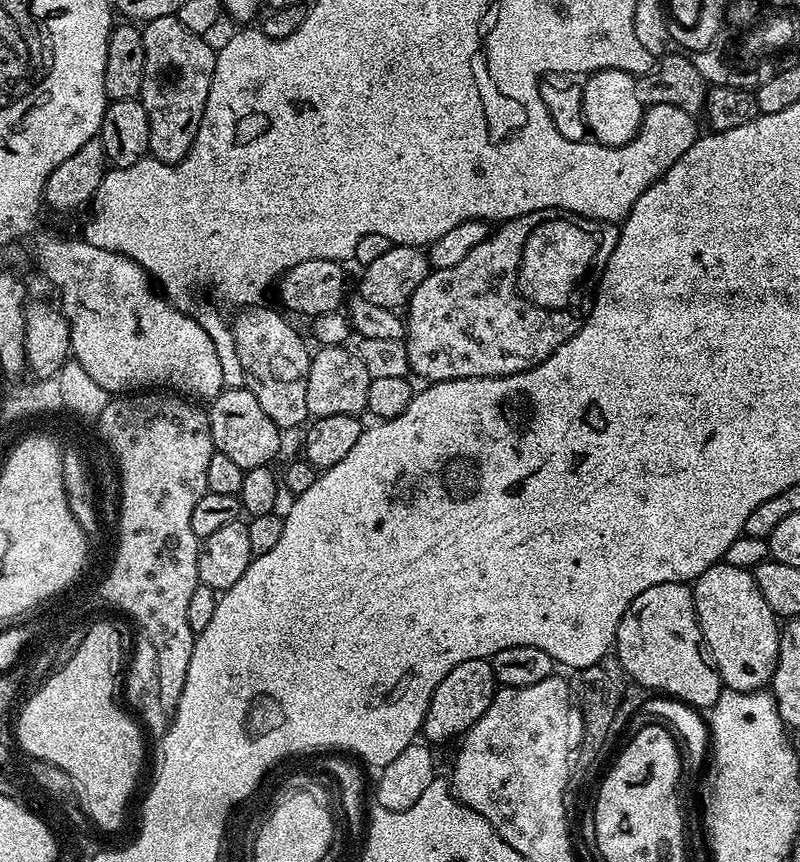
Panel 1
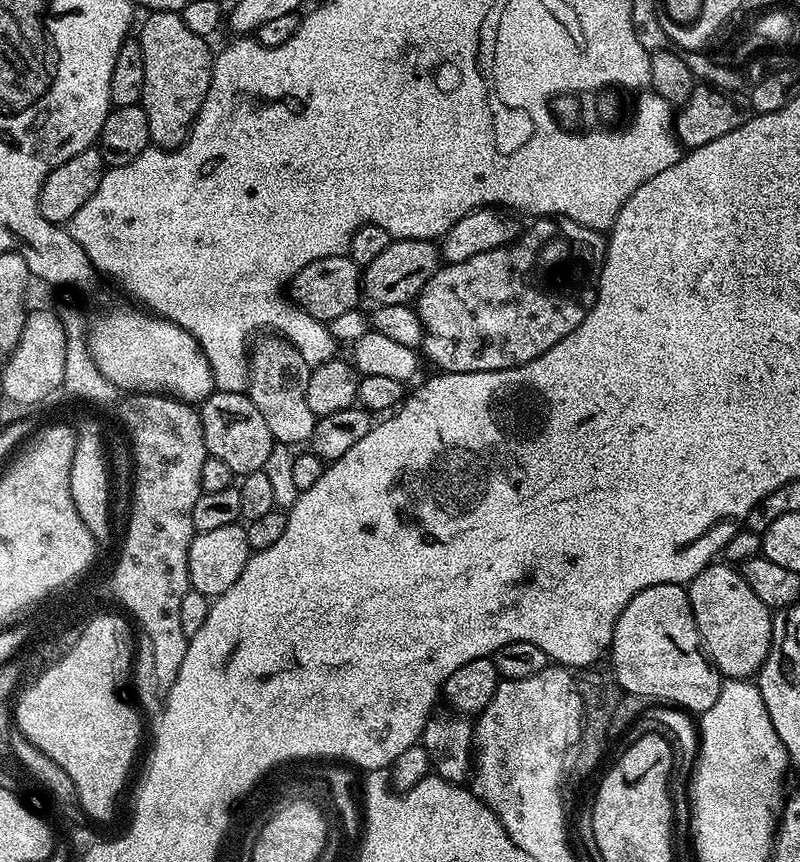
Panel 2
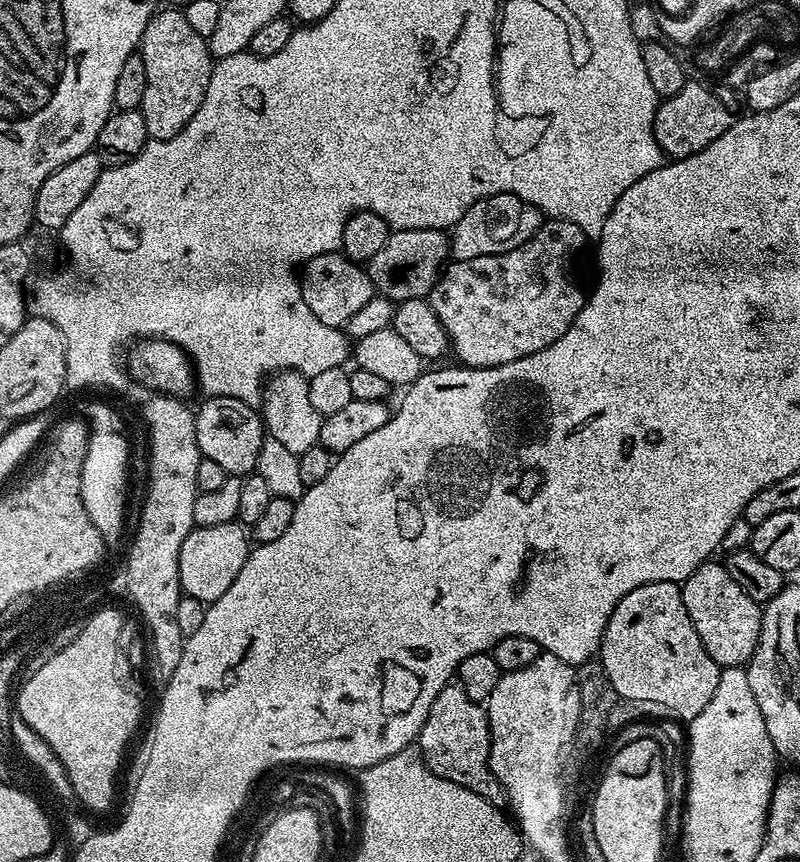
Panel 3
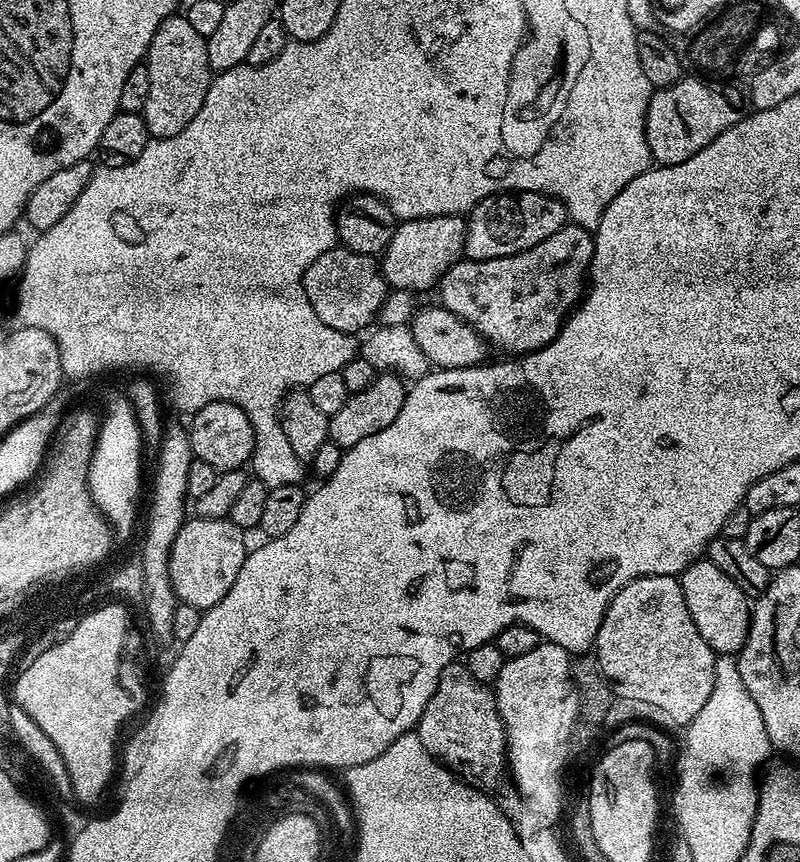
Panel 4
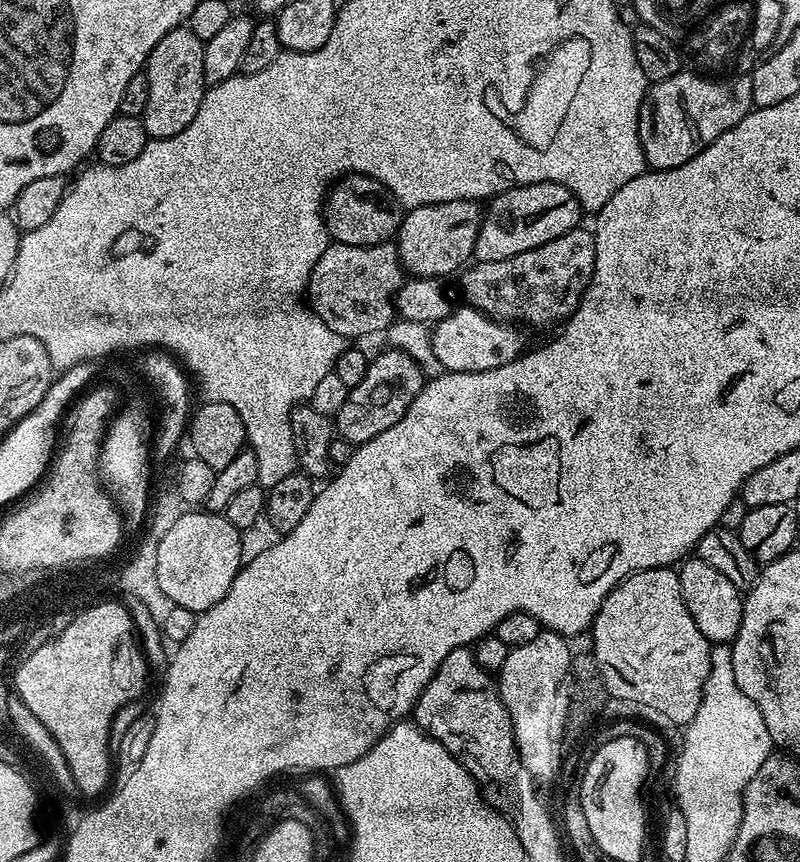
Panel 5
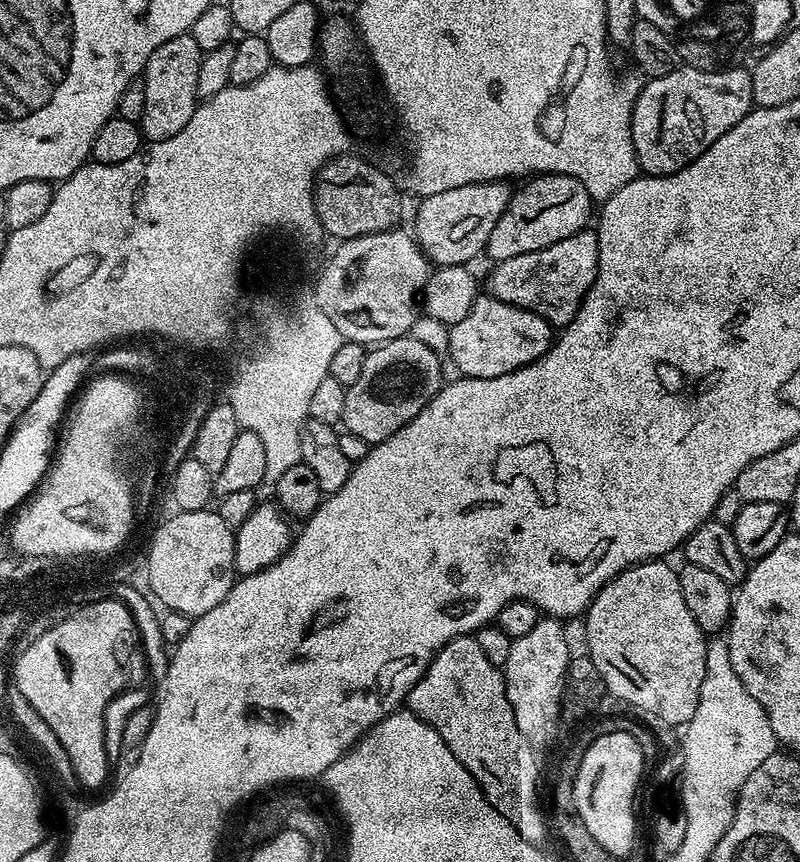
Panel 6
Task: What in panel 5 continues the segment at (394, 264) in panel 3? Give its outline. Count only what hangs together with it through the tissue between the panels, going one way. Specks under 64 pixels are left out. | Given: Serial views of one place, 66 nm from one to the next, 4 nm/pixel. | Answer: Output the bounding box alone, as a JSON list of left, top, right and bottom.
[395,200,482,280]

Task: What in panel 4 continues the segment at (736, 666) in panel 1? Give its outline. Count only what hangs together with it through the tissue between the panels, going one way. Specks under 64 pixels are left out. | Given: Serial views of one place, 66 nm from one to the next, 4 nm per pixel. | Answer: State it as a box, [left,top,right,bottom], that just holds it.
[678,558,752,656]

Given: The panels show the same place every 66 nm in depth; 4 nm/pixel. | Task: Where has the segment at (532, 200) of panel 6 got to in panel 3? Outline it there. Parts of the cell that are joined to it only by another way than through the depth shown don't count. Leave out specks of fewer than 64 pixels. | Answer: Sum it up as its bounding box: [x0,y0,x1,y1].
[450,194,542,260]

